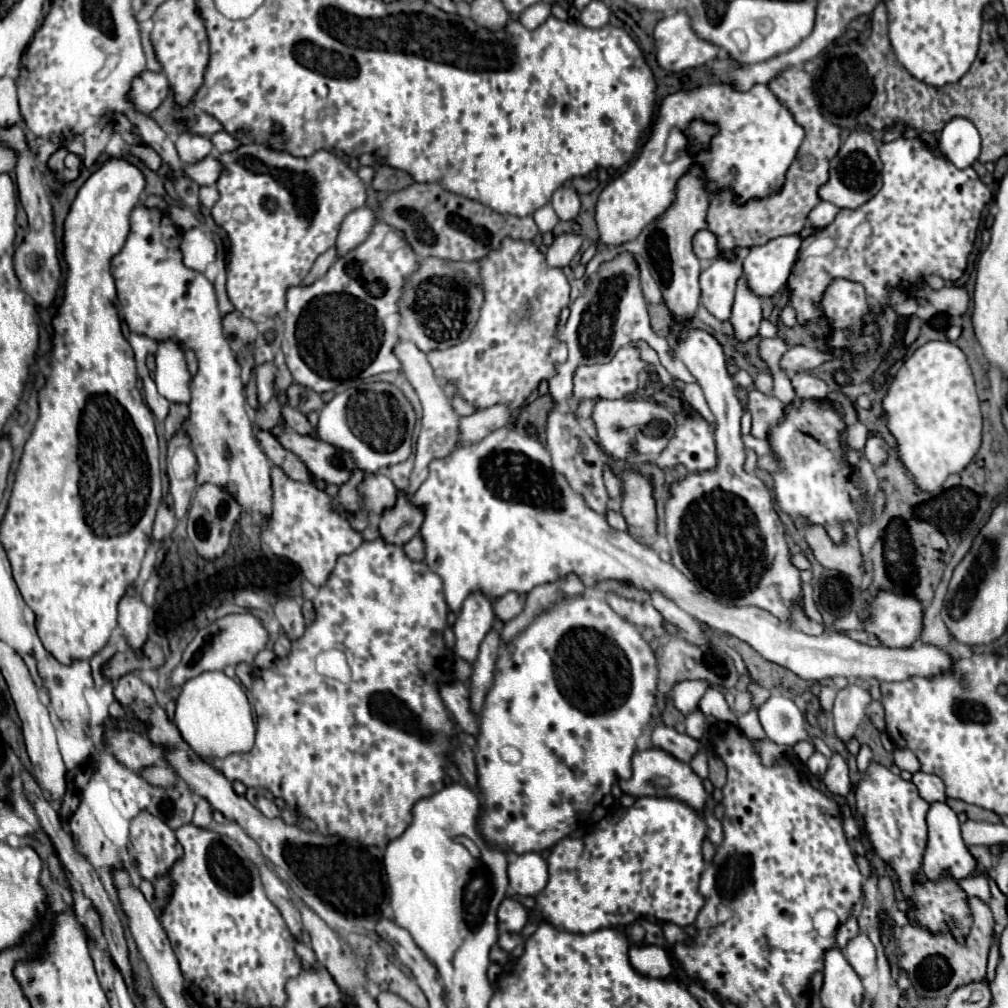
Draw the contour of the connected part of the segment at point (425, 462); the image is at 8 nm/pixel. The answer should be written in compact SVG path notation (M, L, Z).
M400 341L396 347L396 357L400 359L404 375L410 381L410 385L416 389L420 403L422 403L422 409L424 409L422 431L420 431L418 441L416 441L416 465L414 465L414 471L410 477L410 487L406 489L408 495L414 495L414 491L422 485L422 481L428 475L430 461L452 455L452 451L456 449L456 445L458 445L458 419L460 417L452 409L450 399L444 393L444 387L440 385L440 379L434 375L434 369L430 367L430 361L426 359L426 353L422 353L416 345L412 345L408 341Z

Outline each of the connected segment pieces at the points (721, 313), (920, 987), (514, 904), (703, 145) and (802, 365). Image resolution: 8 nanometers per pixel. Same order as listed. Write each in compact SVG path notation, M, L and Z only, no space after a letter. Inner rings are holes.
M716 259L708 269L700 273L702 303L720 321L730 319L736 281L742 275L742 263Z
M968 897L968 907L972 915L972 925L966 941L958 941L954 935L946 935L946 933L932 933L920 923L908 923L902 929L900 967L902 971L908 973L912 987L926 999L948 997L962 985L986 979L988 951L994 941L992 937L994 917L988 903L980 901L978 897Z
M506 897L498 907L498 927L502 931L516 931L520 933L528 921L528 911L522 903L512 897Z
M692 119L688 123L688 127L684 129L684 135L688 139L688 153L698 155L700 151L706 151L716 133L718 133L718 127L714 123L706 123L702 119Z
M796 345L792 347L780 361L780 367L784 371L812 371L820 367L826 361L832 361L836 357L836 351L822 351L818 347L806 347Z

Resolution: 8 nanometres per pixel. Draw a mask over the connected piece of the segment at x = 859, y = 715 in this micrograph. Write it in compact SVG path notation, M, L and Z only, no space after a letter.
M858 681L838 689L834 701L834 731L842 741L848 741L854 735L856 727L866 717L866 707L870 701L870 693Z

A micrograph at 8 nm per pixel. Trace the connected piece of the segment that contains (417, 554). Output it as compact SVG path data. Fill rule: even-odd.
M416 535L414 539L410 539L410 541L404 545L404 551L406 551L406 555L408 555L410 559L414 559L414 561L424 561L424 557L426 557L426 545L422 543L422 537L420 537L420 535Z

